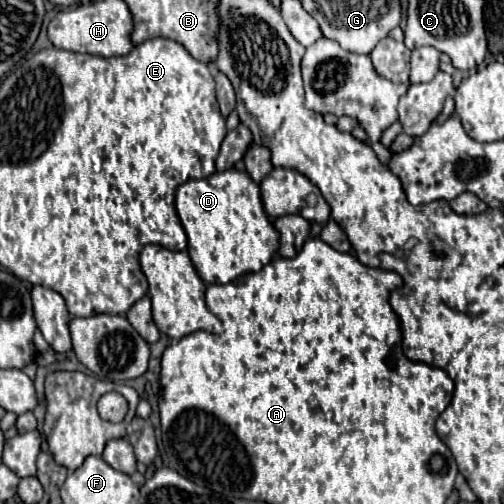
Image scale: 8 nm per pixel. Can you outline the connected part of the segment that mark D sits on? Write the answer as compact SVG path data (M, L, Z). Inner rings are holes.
M225 170L225 172L215 172L203 180L189 180L177 188L175 206L189 240L187 252L191 256L191 262L199 278L207 284L227 284L239 276L259 272L263 266L271 262L273 254L277 252L279 234L275 232L271 220L263 210L259 186L245 172Z

